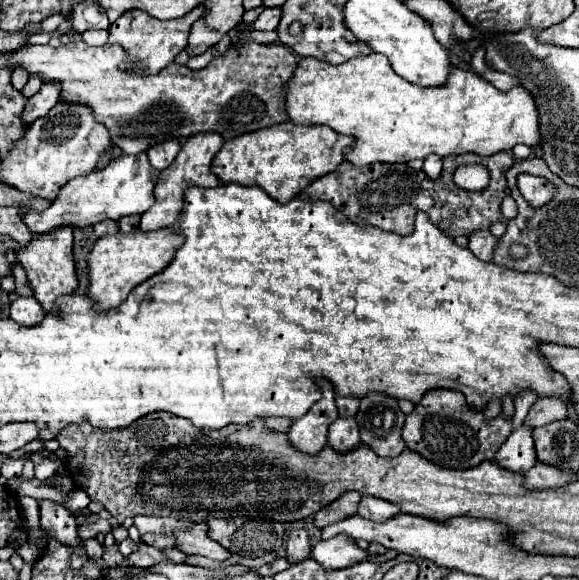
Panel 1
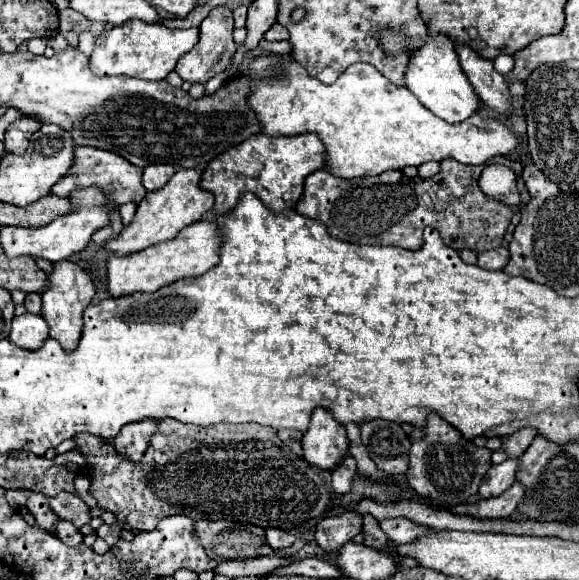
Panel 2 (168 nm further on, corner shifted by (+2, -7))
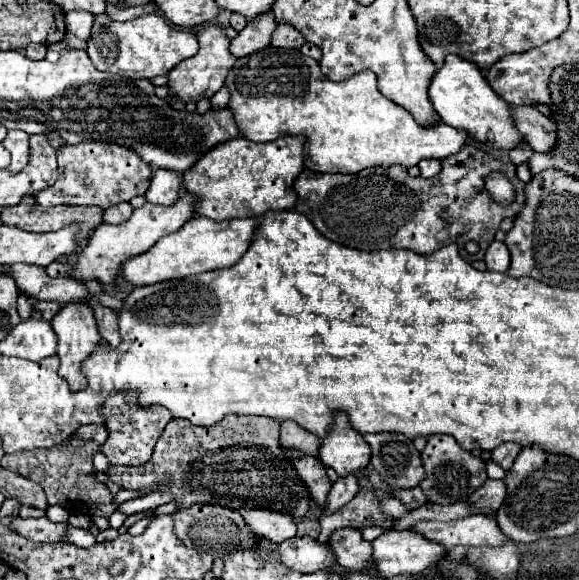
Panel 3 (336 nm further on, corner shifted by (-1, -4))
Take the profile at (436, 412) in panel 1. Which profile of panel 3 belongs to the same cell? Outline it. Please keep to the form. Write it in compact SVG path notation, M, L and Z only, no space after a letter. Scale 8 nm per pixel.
M435 434L427 438L427 446L421 452L421 458L423 458L425 472L427 472L427 478L421 482L421 488L427 494L429 502L443 504L443 506L453 504L453 502L465 502L487 480L485 462L465 452L457 444L457 440L447 434Z

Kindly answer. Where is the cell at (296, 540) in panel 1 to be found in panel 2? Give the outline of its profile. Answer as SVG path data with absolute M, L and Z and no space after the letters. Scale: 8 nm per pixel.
M268 527L266 529L266 537L268 537L268 545L272 549L280 549L280 551L286 551L288 547L294 545L296 537L290 533L290 531L282 531L282 529L274 529L274 527Z

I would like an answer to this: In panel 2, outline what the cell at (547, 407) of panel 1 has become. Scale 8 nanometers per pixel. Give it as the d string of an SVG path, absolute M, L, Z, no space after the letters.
M524 427L524 429L518 429L516 433L512 433L508 437L508 441L504 443L504 449L508 451L510 457L520 457L528 445L532 443L532 439L538 435L538 431L534 427Z

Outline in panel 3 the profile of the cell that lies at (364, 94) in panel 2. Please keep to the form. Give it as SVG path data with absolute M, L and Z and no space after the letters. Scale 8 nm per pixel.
M273 46L255 52L253 56L239 58L229 70L225 86L229 88L231 100L229 108L233 112L239 136L251 142L269 142L283 134L303 134L307 138L303 148L303 164L311 172L319 174L355 174L371 166L415 166L423 158L447 158L465 144L469 138L463 130L439 124L433 128L423 128L415 118L399 104L387 100L379 88L373 72L359 72L345 82L331 82L323 76L319 62L303 56L299 50L279 50Z

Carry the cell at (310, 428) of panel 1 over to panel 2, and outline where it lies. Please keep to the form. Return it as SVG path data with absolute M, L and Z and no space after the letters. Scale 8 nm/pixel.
M324 407L314 409L310 427L302 437L304 459L310 465L330 471L336 465L336 459L340 459L340 455L344 455L346 449L348 449L346 431L340 429L340 423L332 417L330 409Z

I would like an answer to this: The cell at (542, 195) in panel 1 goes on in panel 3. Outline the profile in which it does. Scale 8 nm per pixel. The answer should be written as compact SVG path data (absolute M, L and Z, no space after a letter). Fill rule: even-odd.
M463 146L461 152L451 154L447 158L441 160L441 172L433 178L411 178L407 174L405 166L393 164L393 166L375 166L373 168L373 176L365 174L365 176L349 176L349 174L315 174L309 170L303 170L297 180L295 180L295 192L297 192L297 204L295 210L305 214L311 224L329 240L341 244L341 246L349 246L349 248L357 248L357 250L411 250L417 252L421 256L429 256L435 250L439 250L441 246L455 242L459 246L459 254L467 260L481 260L487 246L495 240L495 232L499 230L499 224L503 218L507 216L515 216L523 204L519 200L513 200L513 204L497 204L491 196L487 196L485 190L485 178L491 172L501 172L505 174L513 186L515 186L515 198L523 198L525 196L525 186L519 182L517 174L515 174L515 166L513 164L505 164L501 160L495 160L491 156L487 156L485 152L473 148L473 146ZM465 242L477 242L479 244L479 252L475 256L465 252Z

